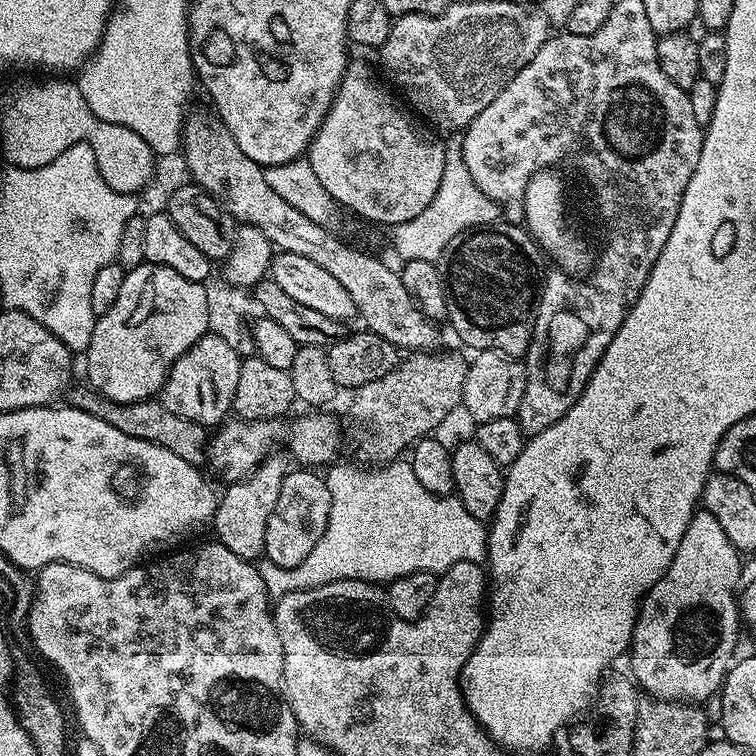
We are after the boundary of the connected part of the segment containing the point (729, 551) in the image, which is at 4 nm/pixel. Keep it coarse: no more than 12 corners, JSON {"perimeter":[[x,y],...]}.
{"perimeter":[[693,512],[641,601],[630,676],[651,699],[723,688],[741,553]]}

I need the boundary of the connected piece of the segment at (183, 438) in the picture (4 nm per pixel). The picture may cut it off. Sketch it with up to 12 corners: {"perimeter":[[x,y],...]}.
{"perimeter":[[91,386],[69,387],[67,403],[197,466],[205,425],[166,410],[159,398],[115,404]]}

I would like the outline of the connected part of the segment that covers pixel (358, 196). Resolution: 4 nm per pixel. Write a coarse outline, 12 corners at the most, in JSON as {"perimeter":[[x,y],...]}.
{"perimeter":[[353,59],[306,159],[341,209],[410,222],[446,148]]}

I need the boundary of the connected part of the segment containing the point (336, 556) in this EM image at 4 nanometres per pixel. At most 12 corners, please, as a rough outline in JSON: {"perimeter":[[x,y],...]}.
{"perimeter":[[407,459],[336,462],[330,518],[269,597],[480,564],[488,529]]}

